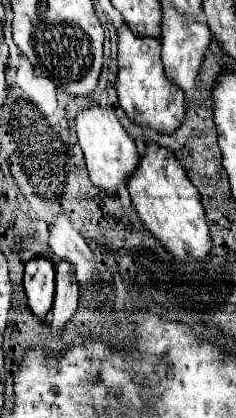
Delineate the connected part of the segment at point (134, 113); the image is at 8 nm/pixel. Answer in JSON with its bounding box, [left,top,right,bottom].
[116,26,186,134]

